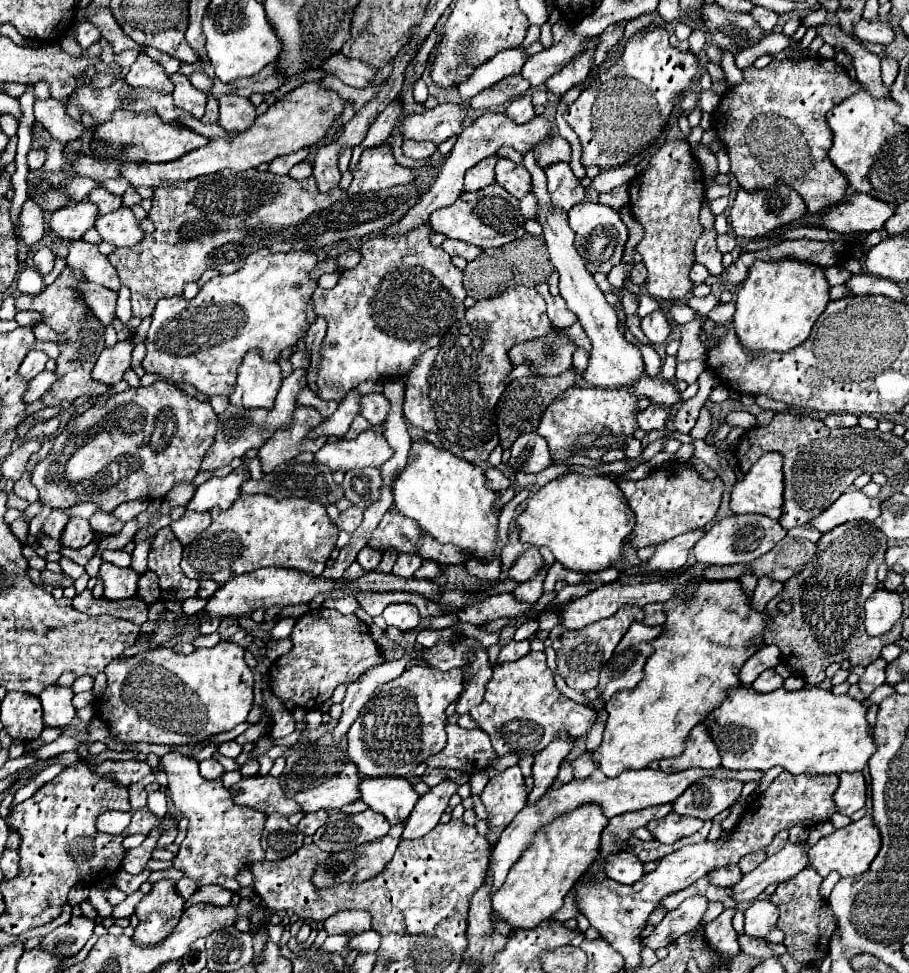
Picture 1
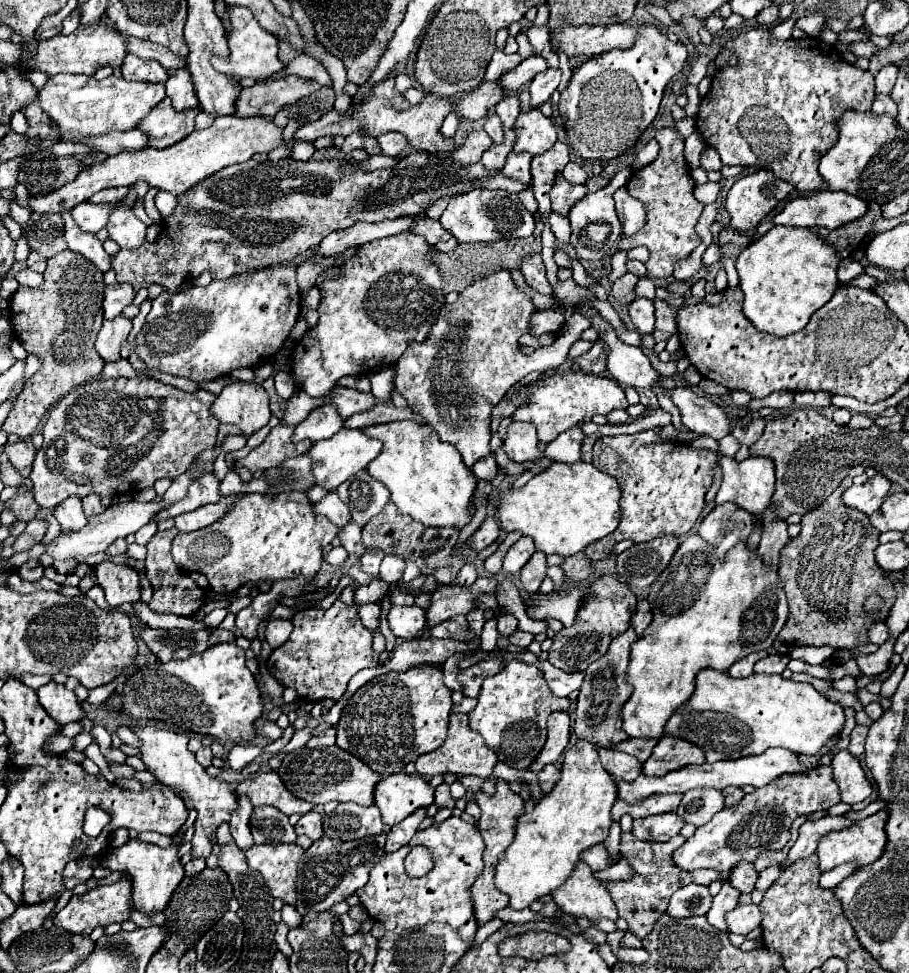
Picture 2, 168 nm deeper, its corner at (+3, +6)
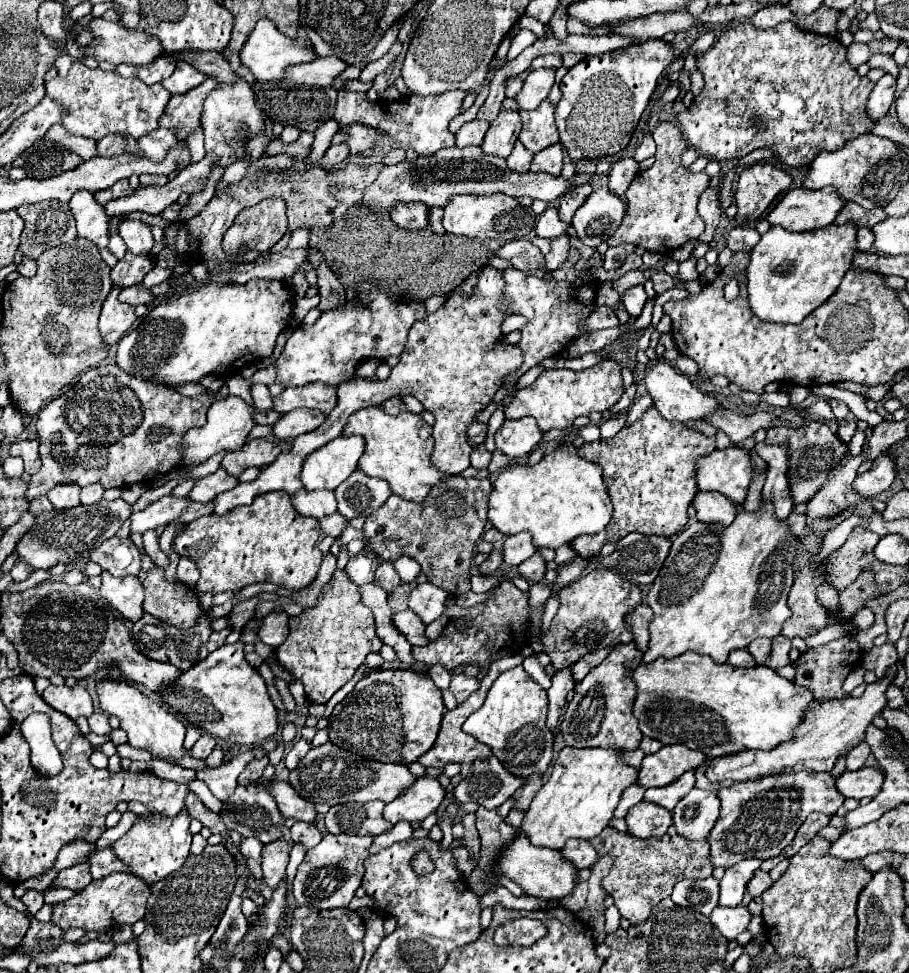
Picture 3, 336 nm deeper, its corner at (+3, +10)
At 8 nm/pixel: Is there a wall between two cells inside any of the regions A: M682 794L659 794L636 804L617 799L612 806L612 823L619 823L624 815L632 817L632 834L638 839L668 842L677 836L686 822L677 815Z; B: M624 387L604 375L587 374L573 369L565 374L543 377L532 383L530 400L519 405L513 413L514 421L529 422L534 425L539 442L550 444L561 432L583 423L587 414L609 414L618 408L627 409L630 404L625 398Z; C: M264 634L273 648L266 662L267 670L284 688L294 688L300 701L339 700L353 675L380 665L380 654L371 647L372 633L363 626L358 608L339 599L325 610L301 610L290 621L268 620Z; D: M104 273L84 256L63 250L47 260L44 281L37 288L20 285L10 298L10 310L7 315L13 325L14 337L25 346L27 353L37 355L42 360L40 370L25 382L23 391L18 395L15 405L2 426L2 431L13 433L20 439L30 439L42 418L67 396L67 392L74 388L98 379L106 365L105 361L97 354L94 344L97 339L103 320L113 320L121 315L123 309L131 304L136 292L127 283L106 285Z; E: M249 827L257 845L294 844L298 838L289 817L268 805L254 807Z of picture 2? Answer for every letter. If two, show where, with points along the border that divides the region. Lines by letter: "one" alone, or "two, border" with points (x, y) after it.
A: two, border (675, 812), (660, 812), (633, 819)
B: one
C: two, border (290, 621), (290, 634), (281, 645), (273, 649)
D: two, border (105, 284), (101, 303), (104, 318)
E: one

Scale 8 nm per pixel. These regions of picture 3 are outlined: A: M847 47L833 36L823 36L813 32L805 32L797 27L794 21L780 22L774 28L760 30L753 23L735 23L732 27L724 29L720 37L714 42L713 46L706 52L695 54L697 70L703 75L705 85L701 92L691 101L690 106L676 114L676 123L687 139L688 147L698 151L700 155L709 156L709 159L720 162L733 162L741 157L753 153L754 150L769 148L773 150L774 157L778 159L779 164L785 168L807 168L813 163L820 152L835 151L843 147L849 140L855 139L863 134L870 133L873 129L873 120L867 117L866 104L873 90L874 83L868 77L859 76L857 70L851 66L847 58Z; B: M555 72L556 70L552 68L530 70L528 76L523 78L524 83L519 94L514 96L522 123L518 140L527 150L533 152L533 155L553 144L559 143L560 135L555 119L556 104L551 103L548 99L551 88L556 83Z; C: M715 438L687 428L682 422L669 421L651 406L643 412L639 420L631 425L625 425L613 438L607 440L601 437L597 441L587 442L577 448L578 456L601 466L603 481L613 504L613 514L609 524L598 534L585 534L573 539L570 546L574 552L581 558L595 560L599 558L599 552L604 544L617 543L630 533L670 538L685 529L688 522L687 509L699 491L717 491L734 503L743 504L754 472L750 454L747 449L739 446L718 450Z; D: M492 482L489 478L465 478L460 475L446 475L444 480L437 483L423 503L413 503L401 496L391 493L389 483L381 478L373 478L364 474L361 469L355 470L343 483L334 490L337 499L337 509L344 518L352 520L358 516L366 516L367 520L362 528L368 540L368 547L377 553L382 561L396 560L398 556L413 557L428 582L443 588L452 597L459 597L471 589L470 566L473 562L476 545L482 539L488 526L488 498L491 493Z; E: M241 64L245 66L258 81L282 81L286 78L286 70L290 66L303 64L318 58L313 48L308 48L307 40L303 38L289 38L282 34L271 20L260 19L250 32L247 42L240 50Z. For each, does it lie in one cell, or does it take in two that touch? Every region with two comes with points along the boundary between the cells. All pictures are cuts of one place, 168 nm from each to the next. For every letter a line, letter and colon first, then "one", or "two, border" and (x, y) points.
A: one
B: two, border (547, 99), (545, 98), (533, 109), (522, 109), (520, 111)
C: two, border (715, 449), (701, 455), (695, 461), (694, 479), (700, 490)
D: two, border (391, 493), (380, 506), (367, 517)
E: one

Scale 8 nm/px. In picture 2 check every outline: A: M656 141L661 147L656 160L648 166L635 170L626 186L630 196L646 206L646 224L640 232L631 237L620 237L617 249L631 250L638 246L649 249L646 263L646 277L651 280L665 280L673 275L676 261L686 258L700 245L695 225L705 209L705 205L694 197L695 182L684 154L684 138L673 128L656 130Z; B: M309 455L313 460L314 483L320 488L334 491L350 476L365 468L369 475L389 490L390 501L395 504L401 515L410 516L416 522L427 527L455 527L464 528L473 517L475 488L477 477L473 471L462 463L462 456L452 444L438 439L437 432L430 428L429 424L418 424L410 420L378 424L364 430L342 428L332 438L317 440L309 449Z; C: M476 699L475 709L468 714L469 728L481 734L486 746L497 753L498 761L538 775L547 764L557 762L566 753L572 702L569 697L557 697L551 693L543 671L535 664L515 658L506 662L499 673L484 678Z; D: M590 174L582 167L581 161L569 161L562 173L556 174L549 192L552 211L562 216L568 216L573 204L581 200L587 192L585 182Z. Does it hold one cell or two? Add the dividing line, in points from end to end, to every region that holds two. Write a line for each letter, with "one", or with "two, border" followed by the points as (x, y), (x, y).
A: one
B: two, border (362, 431), (381, 442), (380, 451), (366, 468)
C: two, border (568, 712), (553, 711), (548, 716), (545, 725), (546, 736), (544, 743), (529, 768)
D: two, border (562, 172), (562, 175), (572, 183), (584, 185)

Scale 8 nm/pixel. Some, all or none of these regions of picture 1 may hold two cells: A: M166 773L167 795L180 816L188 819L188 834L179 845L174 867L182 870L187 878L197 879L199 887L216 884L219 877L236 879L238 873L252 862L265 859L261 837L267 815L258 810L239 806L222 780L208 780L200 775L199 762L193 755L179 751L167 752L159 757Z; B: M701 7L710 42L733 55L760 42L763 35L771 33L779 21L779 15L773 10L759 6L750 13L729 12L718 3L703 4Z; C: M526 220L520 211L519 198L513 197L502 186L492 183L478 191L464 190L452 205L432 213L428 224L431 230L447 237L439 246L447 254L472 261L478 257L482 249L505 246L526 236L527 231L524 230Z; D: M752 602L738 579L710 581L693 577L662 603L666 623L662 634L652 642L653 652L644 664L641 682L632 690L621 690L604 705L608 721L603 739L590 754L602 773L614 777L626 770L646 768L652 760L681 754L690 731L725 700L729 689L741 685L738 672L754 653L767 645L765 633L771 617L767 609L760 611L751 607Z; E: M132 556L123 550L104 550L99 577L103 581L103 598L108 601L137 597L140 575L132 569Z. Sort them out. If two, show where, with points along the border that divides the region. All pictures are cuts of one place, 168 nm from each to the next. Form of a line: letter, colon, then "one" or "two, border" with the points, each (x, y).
A: one
B: two, border (748, 13), (756, 23), (765, 32)
C: two, border (447, 238), (463, 240), (477, 245), (481, 249)
D: one
E: two, border (103, 562), (110, 561), (119, 567), (130, 567)

